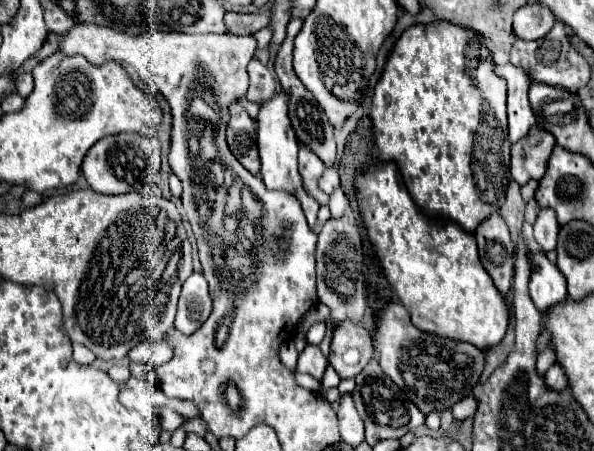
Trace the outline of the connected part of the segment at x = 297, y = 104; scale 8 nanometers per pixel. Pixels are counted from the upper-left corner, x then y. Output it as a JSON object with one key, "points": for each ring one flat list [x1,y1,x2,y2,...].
{"points":[[292,18,290,24,288,24,288,34,286,34,286,40,282,42,278,54,276,54,276,60,274,60,274,70,276,70,276,76,282,84,282,88,290,94,290,120,292,120,292,128,296,132,296,138,300,140,300,144,304,144,306,148,310,148,328,168,334,166,336,162,336,142,334,142,334,130,332,126,328,124,328,118,324,114,324,110,318,106,316,98,306,90,306,86,302,86,300,78,296,76,294,72,294,66,292,66,292,50,294,50,294,38,296,34,300,32,302,28,302,18]]}

